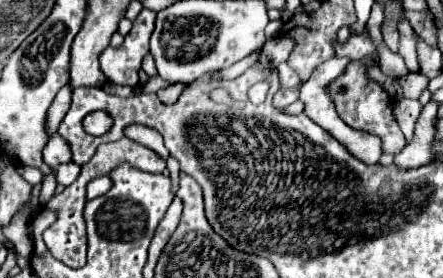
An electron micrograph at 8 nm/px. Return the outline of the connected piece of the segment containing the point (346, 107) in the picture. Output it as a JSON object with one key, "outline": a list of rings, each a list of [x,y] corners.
{"outline":[[[351,61],[345,71],[341,73],[341,77],[337,77],[335,81],[329,83],[329,93],[331,99],[335,103],[335,109],[339,113],[339,117],[353,129],[359,131],[369,131],[381,137],[383,141],[383,153],[399,153],[405,147],[405,137],[393,117],[393,101],[391,97],[381,89],[379,83],[369,81],[365,77],[365,65],[367,61]]]}

